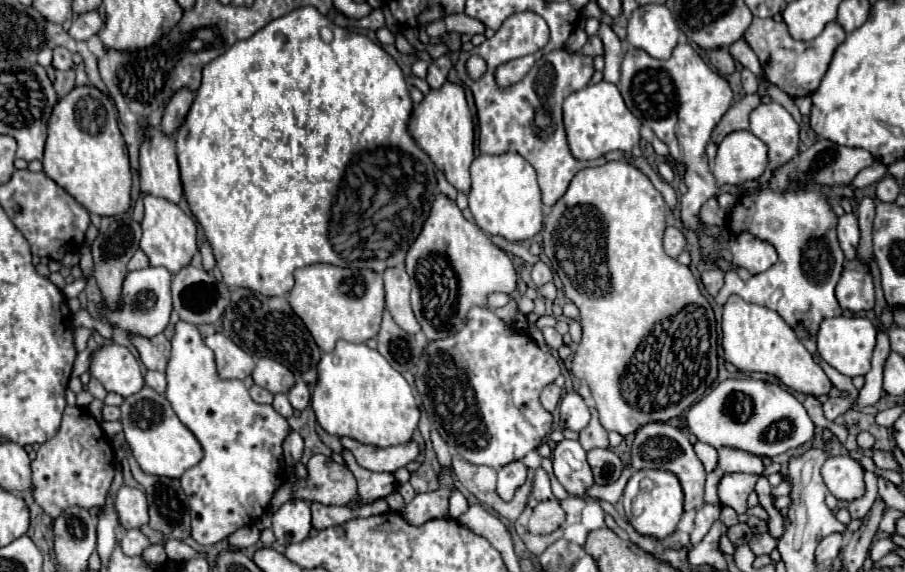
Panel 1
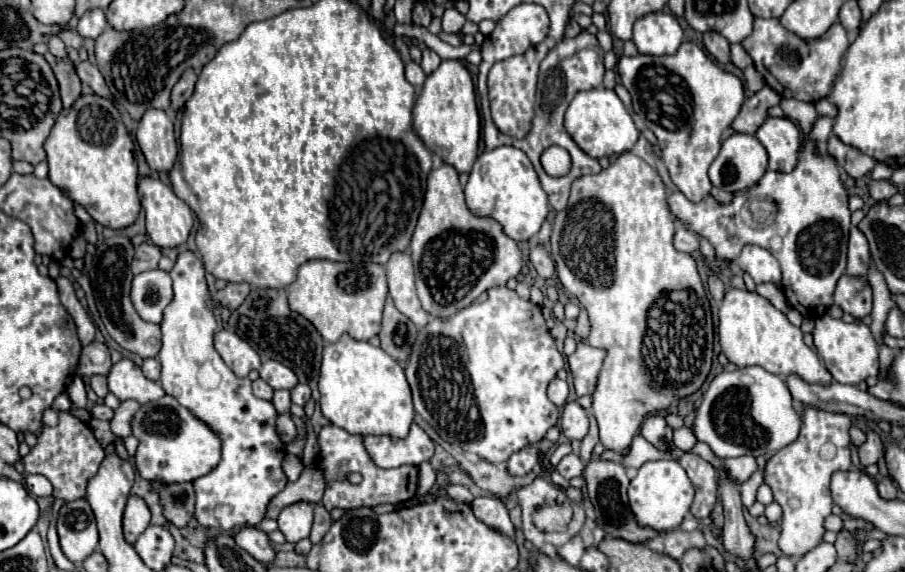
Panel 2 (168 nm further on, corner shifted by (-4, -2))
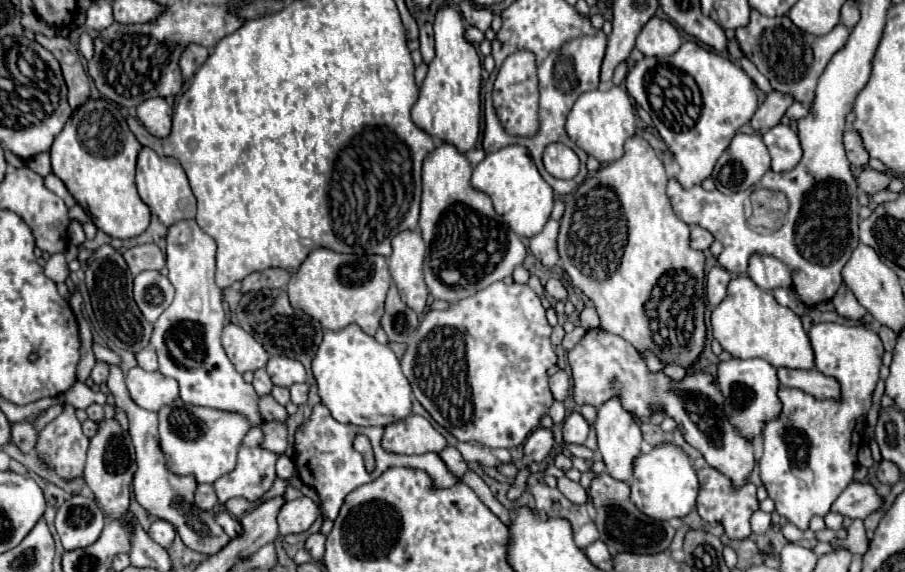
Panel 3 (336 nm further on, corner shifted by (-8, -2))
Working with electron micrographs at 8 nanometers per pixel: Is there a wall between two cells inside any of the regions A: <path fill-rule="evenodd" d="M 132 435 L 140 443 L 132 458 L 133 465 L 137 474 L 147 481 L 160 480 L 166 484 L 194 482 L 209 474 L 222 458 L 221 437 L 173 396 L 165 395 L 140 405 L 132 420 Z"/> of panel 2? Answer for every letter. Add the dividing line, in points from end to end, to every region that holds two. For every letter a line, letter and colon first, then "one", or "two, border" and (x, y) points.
A: one

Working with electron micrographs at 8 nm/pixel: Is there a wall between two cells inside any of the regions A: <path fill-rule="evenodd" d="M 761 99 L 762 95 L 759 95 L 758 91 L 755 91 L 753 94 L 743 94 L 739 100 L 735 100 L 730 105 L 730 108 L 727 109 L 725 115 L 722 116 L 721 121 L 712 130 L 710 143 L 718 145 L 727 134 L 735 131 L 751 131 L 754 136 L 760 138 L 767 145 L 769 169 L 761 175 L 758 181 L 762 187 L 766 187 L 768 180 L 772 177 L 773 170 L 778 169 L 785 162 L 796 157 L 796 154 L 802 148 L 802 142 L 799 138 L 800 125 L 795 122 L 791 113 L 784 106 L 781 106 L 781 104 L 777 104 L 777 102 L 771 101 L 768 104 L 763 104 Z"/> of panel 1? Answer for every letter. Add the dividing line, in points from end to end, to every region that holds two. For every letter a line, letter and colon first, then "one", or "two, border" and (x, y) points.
A: two, border (761, 103), (749, 115), (748, 130)

